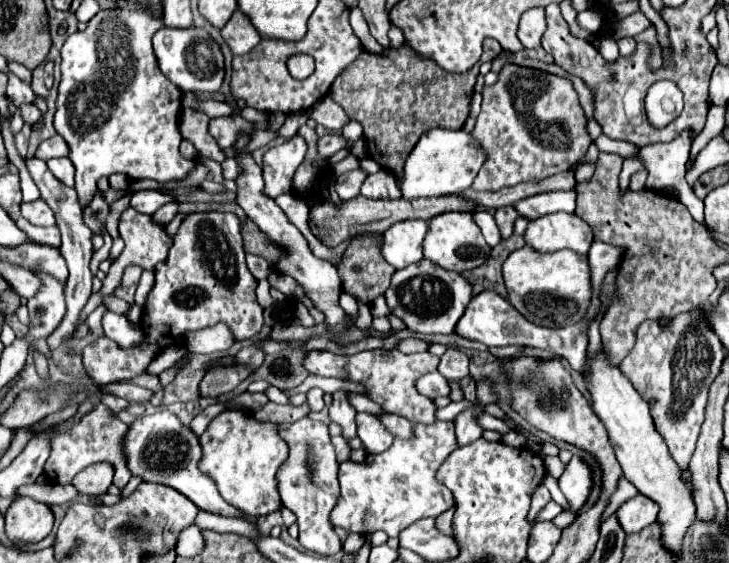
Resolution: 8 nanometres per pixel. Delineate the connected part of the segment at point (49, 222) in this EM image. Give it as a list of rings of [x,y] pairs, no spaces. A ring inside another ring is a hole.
[[[35,200],[35,202],[23,202],[21,204],[21,214],[27,218],[33,226],[55,226],[55,216],[53,210],[45,204],[45,200]]]

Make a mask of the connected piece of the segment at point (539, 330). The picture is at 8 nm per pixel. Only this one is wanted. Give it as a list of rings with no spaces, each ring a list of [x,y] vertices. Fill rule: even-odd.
[[[481,292],[477,294],[471,304],[467,306],[465,314],[461,316],[461,320],[457,322],[455,332],[463,338],[469,340],[477,340],[483,342],[485,346],[535,346],[541,350],[549,350],[561,358],[565,358],[573,370],[577,370],[579,374],[583,372],[583,364],[585,364],[585,352],[587,352],[587,326],[585,320],[567,326],[567,328],[543,328],[543,326],[535,326],[533,322],[525,320],[505,298],[501,298],[495,292]]]

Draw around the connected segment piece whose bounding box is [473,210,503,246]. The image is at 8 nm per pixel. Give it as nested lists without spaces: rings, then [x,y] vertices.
[[[481,210],[481,212],[475,212],[473,216],[475,216],[475,222],[477,222],[477,226],[481,228],[487,244],[489,244],[489,246],[497,246],[503,238],[501,238],[501,234],[499,234],[499,228],[497,228],[497,224],[495,224],[493,214]]]

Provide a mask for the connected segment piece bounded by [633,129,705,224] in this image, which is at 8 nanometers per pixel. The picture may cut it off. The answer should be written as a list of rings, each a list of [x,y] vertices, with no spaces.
[[[687,129],[683,131],[681,136],[677,136],[675,140],[663,142],[663,144],[655,144],[655,150],[653,150],[653,144],[643,146],[643,148],[639,148],[639,152],[633,154],[633,156],[635,156],[637,160],[641,160],[641,164],[643,164],[645,170],[649,172],[649,188],[653,188],[655,192],[663,190],[663,188],[675,188],[675,190],[679,192],[679,200],[687,206],[687,210],[691,212],[691,216],[693,216],[697,222],[705,224],[705,220],[703,220],[703,200],[699,200],[699,198],[693,194],[693,190],[689,188],[689,184],[685,182],[685,172],[687,172],[685,164],[687,164],[687,160],[689,160],[691,142],[693,142],[691,131]]]

